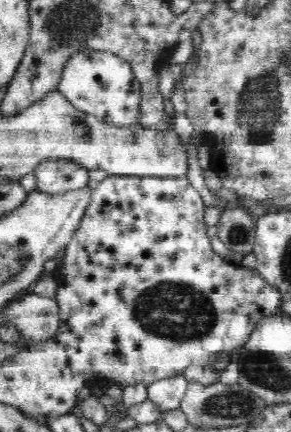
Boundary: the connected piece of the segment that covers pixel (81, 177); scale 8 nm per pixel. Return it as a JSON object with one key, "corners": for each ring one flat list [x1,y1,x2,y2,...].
{"corners":[[50,159,40,163,33,173,37,190,47,194,66,193,87,187,88,170,68,159]]}

